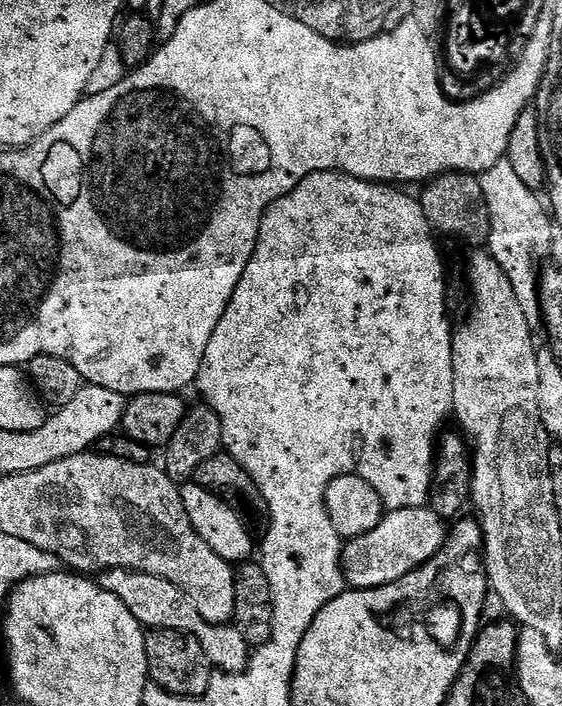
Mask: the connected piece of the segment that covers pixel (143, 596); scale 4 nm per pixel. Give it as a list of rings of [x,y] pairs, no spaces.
[[[110,568],[107,572],[101,572],[98,576],[100,587],[110,590],[134,614],[134,618],[141,626],[148,630],[157,628],[169,628],[190,634],[202,642],[202,650],[206,650],[206,656],[210,658],[213,669],[224,674],[239,674],[248,667],[250,659],[250,645],[246,638],[231,623],[211,624],[198,614],[198,606],[178,586],[166,582],[157,576],[151,576],[145,572],[131,572],[125,568]]]

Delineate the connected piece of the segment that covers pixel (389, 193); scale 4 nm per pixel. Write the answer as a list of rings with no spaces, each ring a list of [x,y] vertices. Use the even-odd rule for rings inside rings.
[[[315,172],[307,176],[305,180],[294,190],[290,190],[290,194],[286,194],[282,198],[278,198],[264,212],[264,217],[260,223],[260,233],[256,239],[256,249],[250,258],[250,262],[246,266],[246,270],[242,274],[242,278],[238,282],[238,286],[234,290],[232,300],[226,306],[226,310],[222,314],[222,322],[218,322],[218,326],[214,330],[214,334],[210,338],[210,346],[206,346],[206,354],[204,361],[200,367],[200,375],[198,377],[198,389],[204,395],[203,403],[216,411],[220,418],[221,424],[224,427],[226,437],[226,452],[227,455],[233,456],[234,459],[243,466],[250,474],[250,478],[254,478],[254,482],[258,482],[258,490],[262,490],[262,494],[268,503],[269,526],[264,533],[262,542],[262,558],[260,565],[264,573],[270,580],[272,592],[272,632],[271,638],[280,640],[280,648],[288,648],[288,656],[292,656],[292,661],[297,662],[298,650],[301,648],[302,640],[306,636],[306,631],[313,624],[314,618],[317,617],[318,610],[324,605],[328,605],[334,597],[341,595],[346,588],[343,569],[343,539],[334,529],[334,524],[330,520],[329,512],[326,510],[324,495],[330,486],[330,482],[334,482],[334,478],[339,476],[358,475],[366,482],[370,482],[370,486],[374,486],[374,490],[378,490],[378,494],[384,500],[385,505],[391,511],[406,510],[407,508],[423,508],[429,503],[432,495],[432,482],[434,479],[434,461],[436,459],[436,450],[438,447],[438,437],[441,435],[442,429],[445,427],[444,419],[453,415],[452,403],[454,402],[454,366],[452,365],[452,337],[454,335],[454,324],[448,321],[448,296],[444,293],[444,260],[440,257],[440,248],[432,241],[434,237],[434,229],[429,224],[426,214],[422,210],[419,199],[415,195],[407,196],[407,191],[401,190],[399,187],[390,184],[377,184],[374,180],[359,180],[353,176],[347,176],[344,172]],[[304,572],[312,572],[312,580],[320,580],[320,584],[316,584],[316,600],[296,600],[296,592],[300,592],[300,588],[292,588],[292,580],[296,580],[296,584],[300,584],[300,580],[304,580]]]

